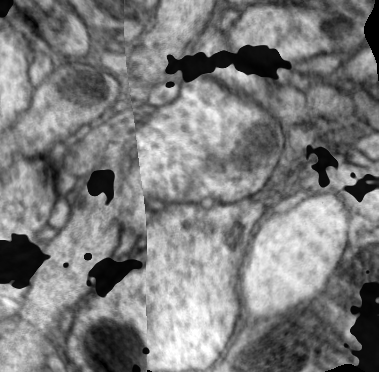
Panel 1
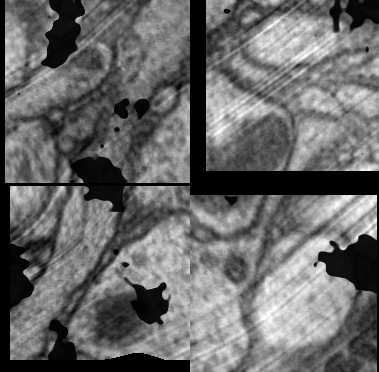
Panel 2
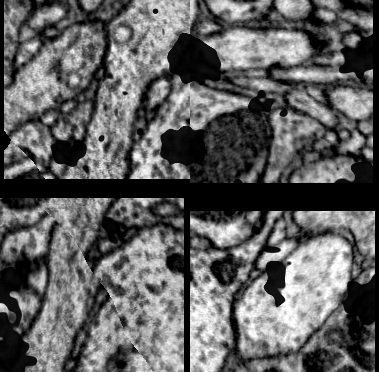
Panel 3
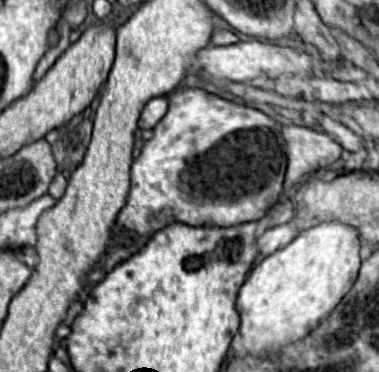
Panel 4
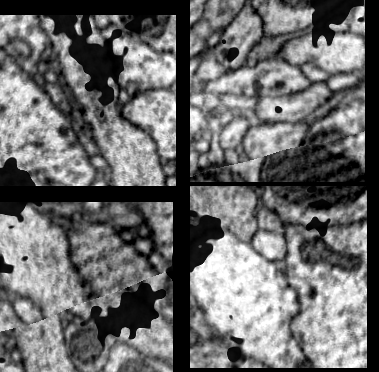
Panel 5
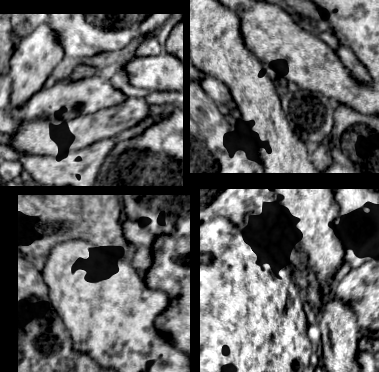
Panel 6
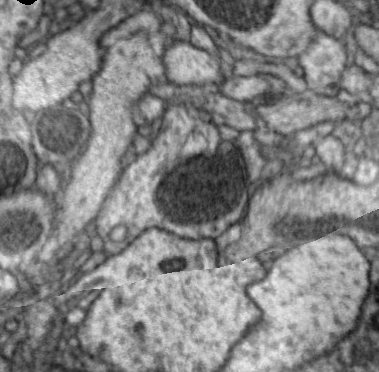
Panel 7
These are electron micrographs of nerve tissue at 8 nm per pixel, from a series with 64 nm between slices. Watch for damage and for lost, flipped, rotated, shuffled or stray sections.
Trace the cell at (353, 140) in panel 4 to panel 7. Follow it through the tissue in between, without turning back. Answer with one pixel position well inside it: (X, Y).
(331, 150)

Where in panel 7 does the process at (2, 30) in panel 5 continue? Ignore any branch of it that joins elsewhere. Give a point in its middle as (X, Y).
(205, 196)

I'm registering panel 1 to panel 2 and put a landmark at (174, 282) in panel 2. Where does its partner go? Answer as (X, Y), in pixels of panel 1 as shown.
(166, 281)

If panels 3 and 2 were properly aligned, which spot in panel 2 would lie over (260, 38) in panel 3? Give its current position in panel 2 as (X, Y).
(293, 27)

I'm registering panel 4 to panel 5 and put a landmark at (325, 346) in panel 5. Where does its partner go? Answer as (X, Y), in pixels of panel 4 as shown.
(206, 342)

